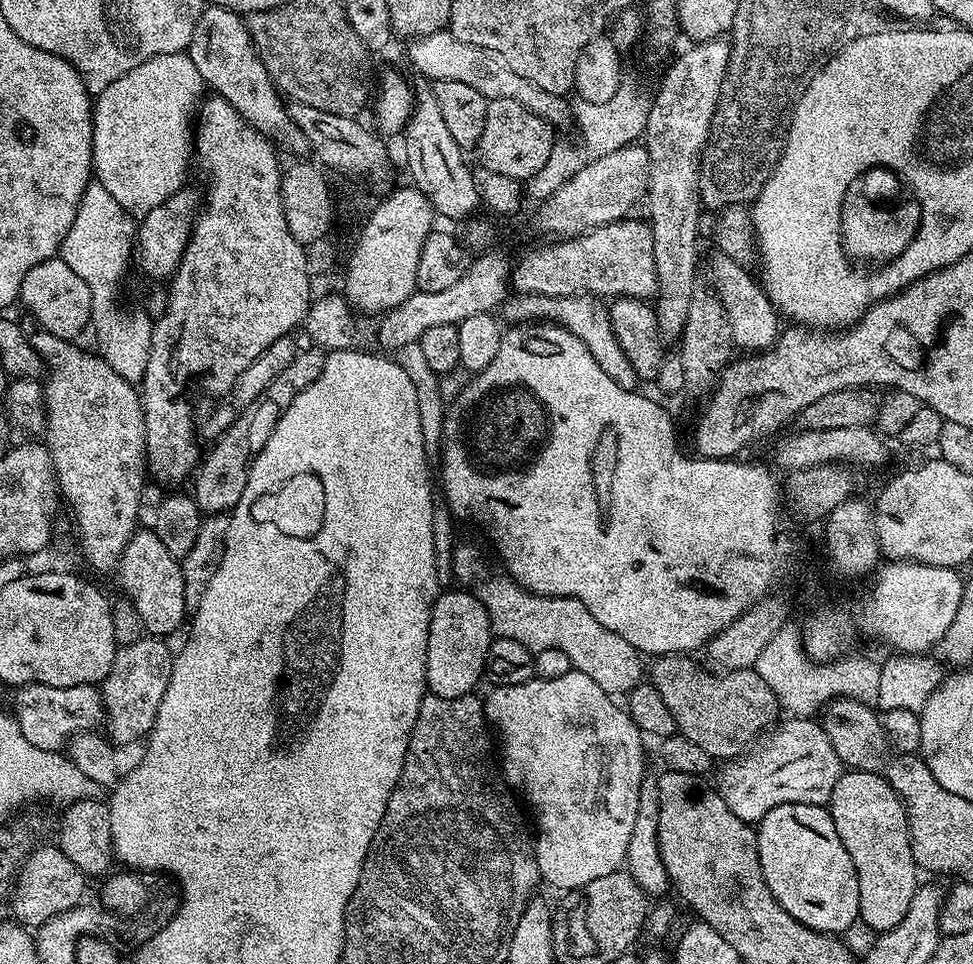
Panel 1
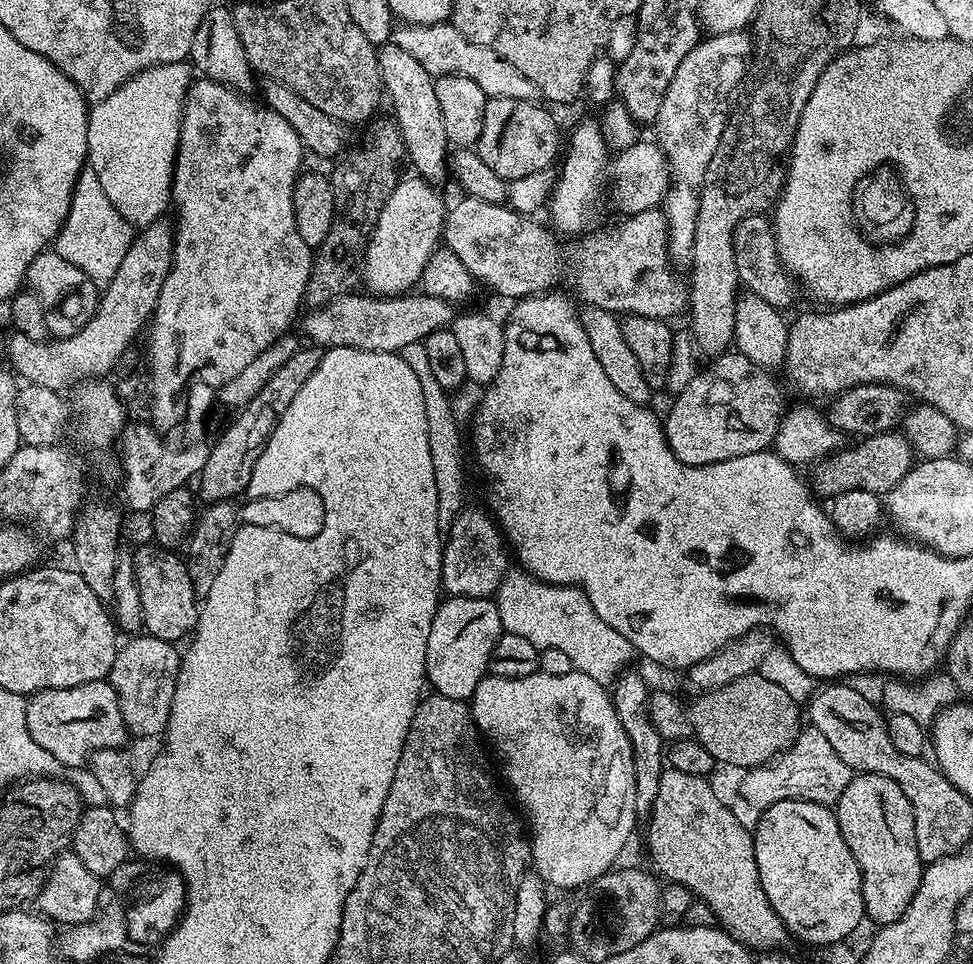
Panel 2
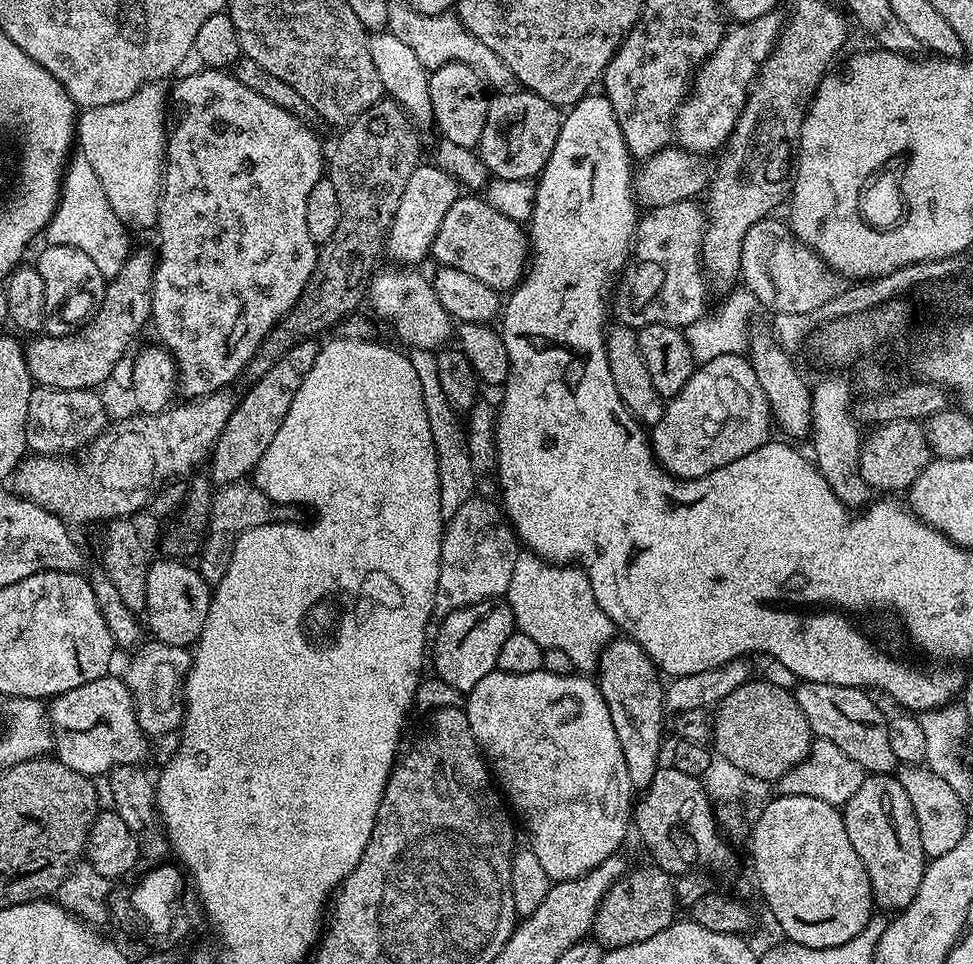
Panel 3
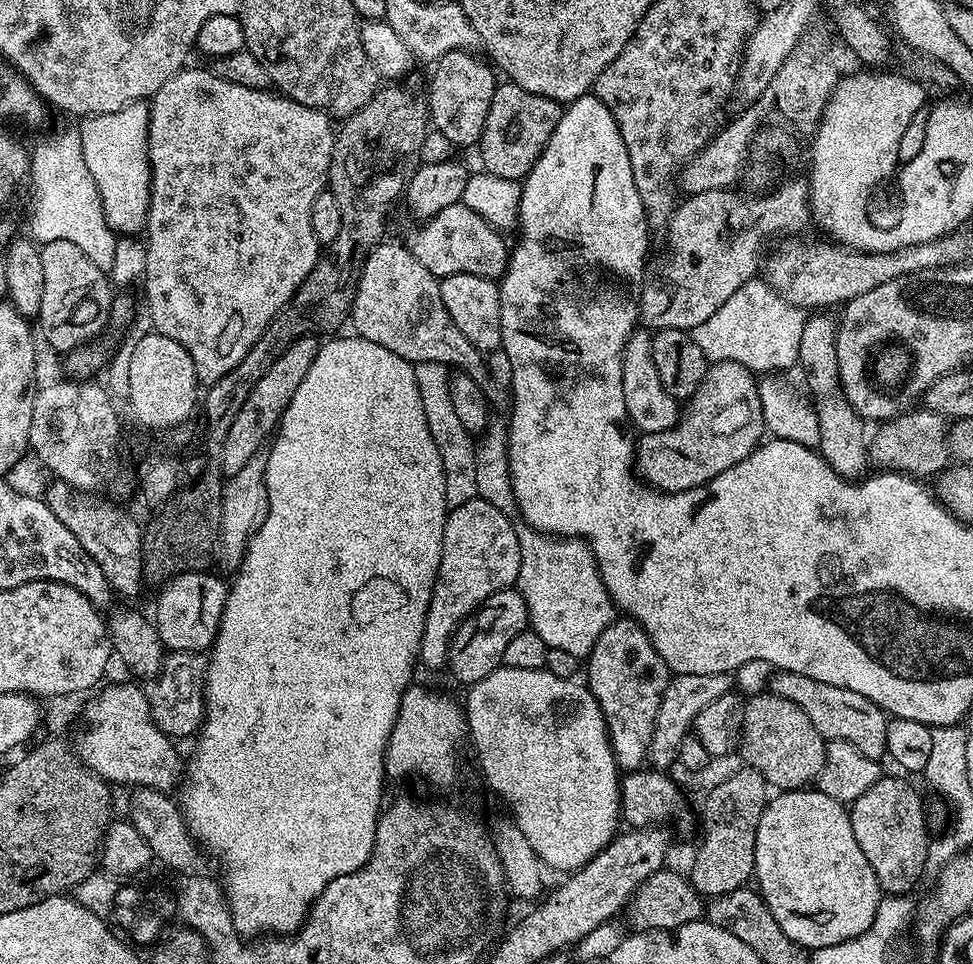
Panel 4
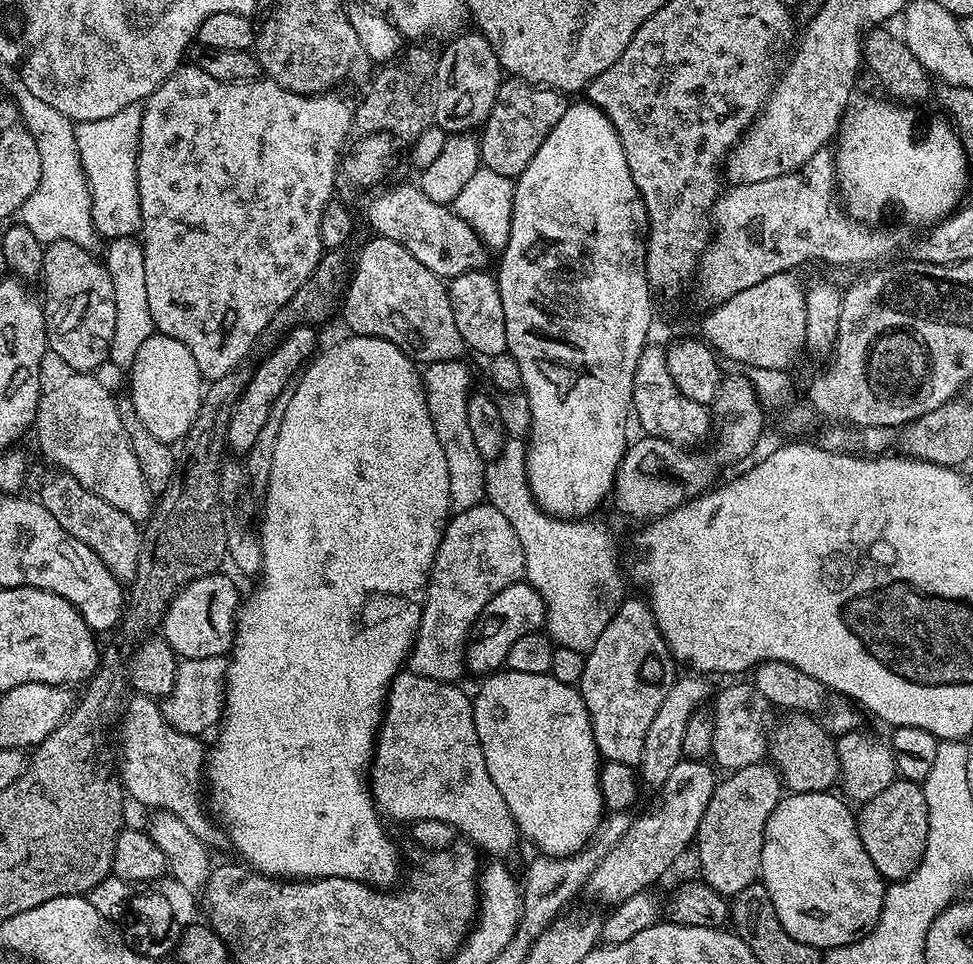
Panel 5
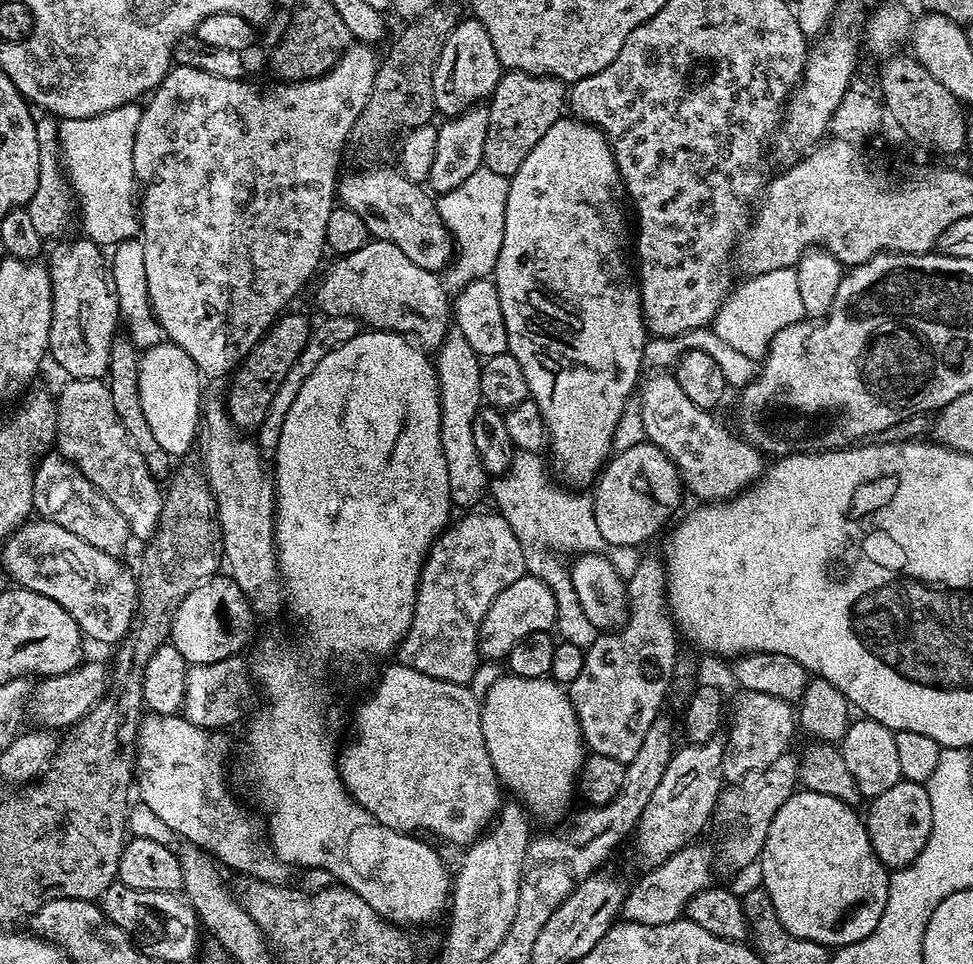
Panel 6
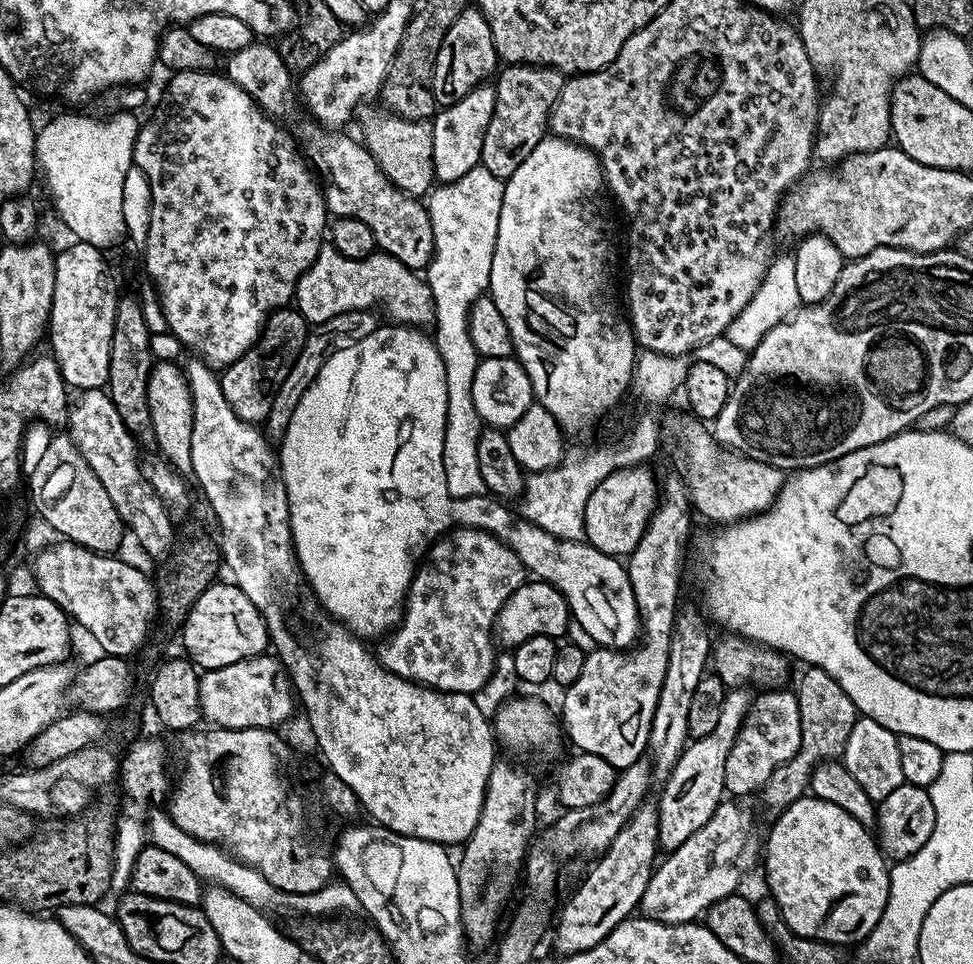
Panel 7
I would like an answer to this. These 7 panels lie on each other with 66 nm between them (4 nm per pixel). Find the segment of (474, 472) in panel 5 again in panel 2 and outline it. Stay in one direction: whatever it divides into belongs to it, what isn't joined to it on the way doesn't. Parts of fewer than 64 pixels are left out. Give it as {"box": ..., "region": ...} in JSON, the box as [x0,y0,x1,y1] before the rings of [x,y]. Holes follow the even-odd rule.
{"box":[398,343,466,534],"region":[[[423,343],[406,346],[398,355],[406,362],[406,366],[410,366],[410,370],[414,370],[414,374],[418,374],[418,382],[422,382],[422,402],[426,402],[426,434],[430,437],[430,459],[434,466],[434,486],[438,486],[438,526],[441,533],[446,534],[452,528],[456,515],[466,504],[466,500],[464,500],[464,444],[460,441],[460,424],[456,421],[457,413],[453,409],[449,393],[442,386],[438,386],[438,381],[434,379]]]}

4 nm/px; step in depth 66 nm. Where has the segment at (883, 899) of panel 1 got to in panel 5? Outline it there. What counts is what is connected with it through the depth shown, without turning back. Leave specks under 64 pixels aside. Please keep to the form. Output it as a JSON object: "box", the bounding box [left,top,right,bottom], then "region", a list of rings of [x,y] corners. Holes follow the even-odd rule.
{"box":[856,778,928,882],"region":[[[897,778],[890,786],[886,786],[886,790],[863,801],[861,808],[864,809],[856,816],[858,834],[878,874],[888,882],[904,880],[914,874],[914,870],[918,870],[918,862],[922,862],[928,833],[928,811],[923,787],[917,781]]]}

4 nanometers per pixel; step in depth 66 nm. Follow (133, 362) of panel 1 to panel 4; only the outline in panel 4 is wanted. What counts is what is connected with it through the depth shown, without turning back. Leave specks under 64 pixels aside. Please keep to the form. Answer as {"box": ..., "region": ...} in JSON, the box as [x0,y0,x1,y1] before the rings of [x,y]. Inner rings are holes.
{"box":[28,127,117,270],"region":[[[79,127],[60,128],[30,148],[32,217],[28,220],[31,239],[43,246],[50,242],[74,242],[94,266],[108,270],[114,261],[117,233],[106,222],[98,186],[82,154]]]}

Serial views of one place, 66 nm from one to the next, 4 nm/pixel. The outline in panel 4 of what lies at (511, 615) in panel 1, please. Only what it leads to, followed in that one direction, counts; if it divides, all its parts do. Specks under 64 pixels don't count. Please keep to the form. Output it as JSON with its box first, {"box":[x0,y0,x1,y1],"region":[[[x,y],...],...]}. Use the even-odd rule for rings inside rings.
{"box":[514,522,614,658],"region":[[[523,522],[516,524],[516,533],[520,535],[522,562],[518,566],[518,578],[514,587],[526,602],[531,631],[536,632],[538,638],[542,638],[542,642],[546,642],[549,648],[566,650],[579,658],[588,657],[602,630],[610,626],[614,619],[614,605],[600,577],[592,549],[579,538],[545,536],[543,532],[534,532],[529,524]]]}

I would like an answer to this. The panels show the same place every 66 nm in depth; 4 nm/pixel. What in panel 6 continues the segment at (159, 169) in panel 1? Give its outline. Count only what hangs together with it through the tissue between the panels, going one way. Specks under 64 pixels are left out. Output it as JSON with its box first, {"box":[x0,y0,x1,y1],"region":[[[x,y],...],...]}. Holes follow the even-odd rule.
{"box":[58,103,142,246],"region":[[[139,103],[127,104],[94,118],[60,120],[58,124],[60,159],[78,205],[78,224],[80,220],[87,239],[101,246],[134,239],[142,232],[138,204],[135,199],[132,201],[132,191],[138,188],[134,174],[134,134],[138,130],[140,109]]]}

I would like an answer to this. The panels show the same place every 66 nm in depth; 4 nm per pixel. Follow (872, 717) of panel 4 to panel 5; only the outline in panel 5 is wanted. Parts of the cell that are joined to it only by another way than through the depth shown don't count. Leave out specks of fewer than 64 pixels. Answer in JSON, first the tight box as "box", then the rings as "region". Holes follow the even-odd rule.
{"box":[750,660,861,734],"region":[[[763,660],[751,673],[750,683],[756,687],[758,694],[762,694],[762,698],[768,700],[773,709],[788,708],[784,710],[818,714],[818,719],[827,732],[843,734],[857,731],[861,727],[861,713],[845,697],[830,694],[829,689],[825,688],[822,682],[818,682],[818,678],[810,678],[810,674],[802,674],[802,670],[798,670],[798,666],[790,666],[790,662]]]}

